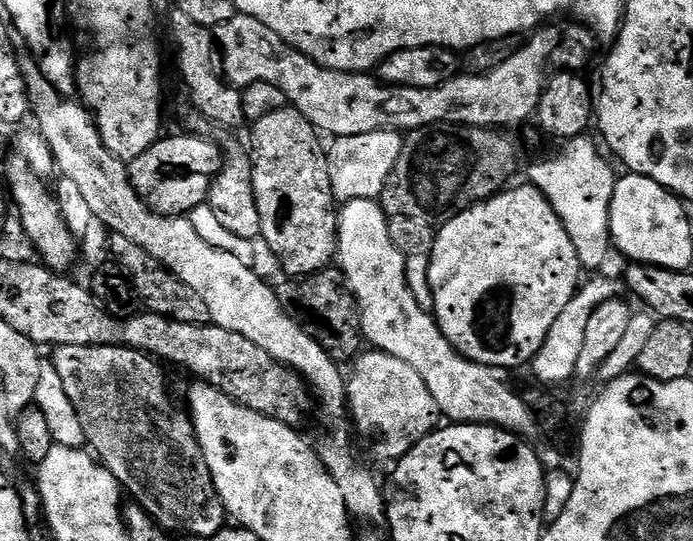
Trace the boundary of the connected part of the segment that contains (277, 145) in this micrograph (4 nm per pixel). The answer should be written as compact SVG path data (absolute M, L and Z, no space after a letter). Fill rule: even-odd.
M291 106L278 108L251 125L252 129L252 185L254 198L258 202L260 236L268 243L276 260L288 271L292 278L312 276L323 272L328 263L336 260L336 222L338 219L338 201L330 186L328 152L320 145L321 133L313 124Z

